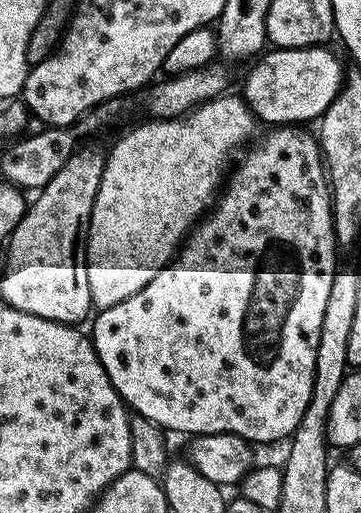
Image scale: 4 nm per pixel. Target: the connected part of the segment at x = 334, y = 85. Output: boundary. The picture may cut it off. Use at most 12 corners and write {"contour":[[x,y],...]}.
{"contour":[[326,45],[271,48],[241,97],[260,123],[314,123],[343,87]]}

